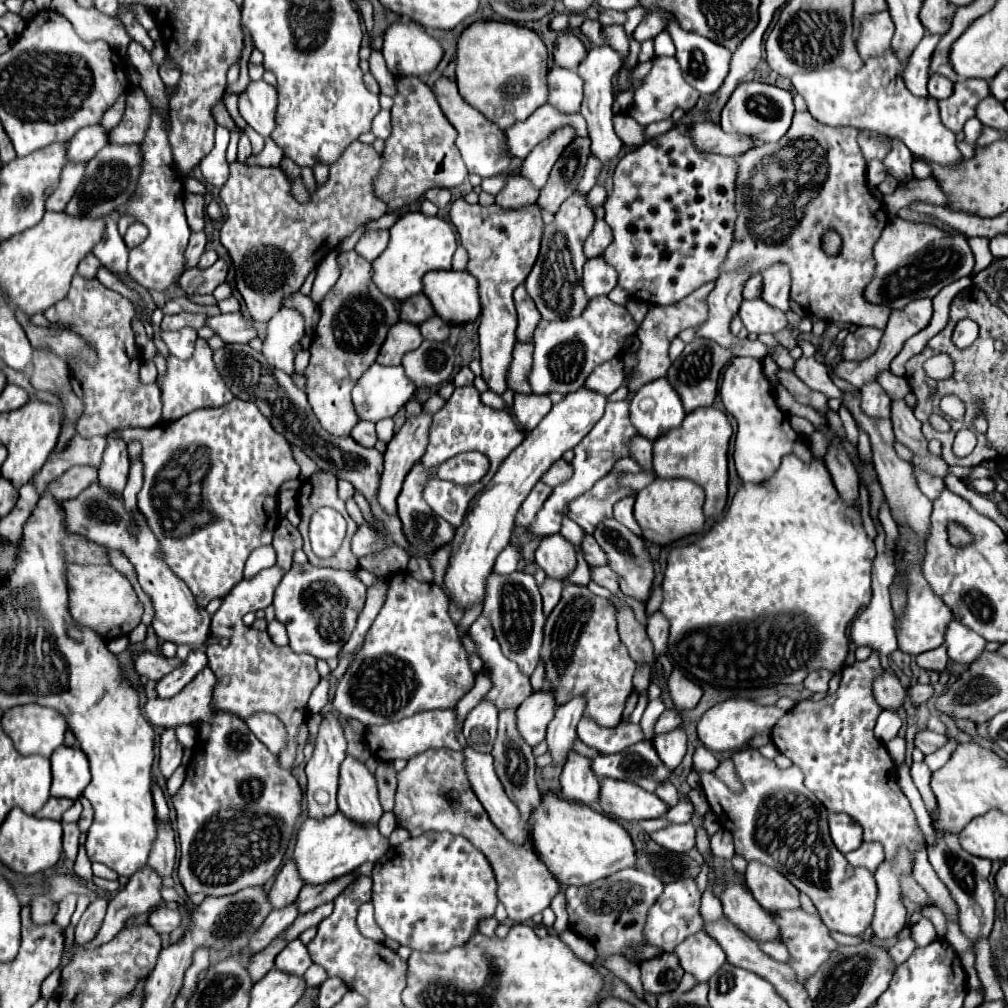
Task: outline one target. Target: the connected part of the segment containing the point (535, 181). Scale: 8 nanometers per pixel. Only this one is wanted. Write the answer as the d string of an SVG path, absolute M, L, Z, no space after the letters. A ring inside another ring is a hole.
M562 128L562 132L554 132L554 136L550 136L548 140L544 140L542 144L538 144L528 158L522 162L520 174L536 188L542 190L548 174L554 166L554 162L558 160L558 156L562 154L562 148L566 148L566 144L570 142L570 138L574 138L574 130L572 128Z

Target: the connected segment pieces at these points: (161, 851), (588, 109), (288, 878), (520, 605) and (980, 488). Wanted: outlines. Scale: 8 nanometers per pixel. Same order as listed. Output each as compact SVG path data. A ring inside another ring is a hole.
M158 822L158 840L154 842L152 854L150 854L150 868L156 870L160 878L172 876L174 872L174 858L176 858L176 844L174 844L174 832L170 824Z
M594 46L590 48L588 56L582 60L578 66L578 74L584 78L584 102L582 102L582 116L586 118L588 124L588 136L592 140L592 154L602 162L610 164L614 158L618 158L622 150L622 140L614 134L612 128L612 102L614 102L614 92L612 92L612 76L622 68L622 54L616 52L610 46Z
M288 860L284 864L284 868L278 872L274 886L268 892L268 900L272 904L272 908L284 908L288 904L292 904L302 888L302 880L298 880L298 872L294 872L294 862Z
M512 572L508 576L490 574L490 584L486 584L486 600L484 600L482 616L490 620L496 640L500 642L502 654L514 660L522 668L522 672L530 676L540 660L542 624L546 622L536 580L526 572Z
M984 477L980 478L980 480L974 480L974 482L968 482L968 486L974 486L974 490L980 492L980 494L990 494L990 492L996 490L996 484L994 484L994 480L991 477Z

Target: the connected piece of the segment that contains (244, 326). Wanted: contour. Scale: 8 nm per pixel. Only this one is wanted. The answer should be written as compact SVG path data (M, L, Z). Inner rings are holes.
M238 312L208 316L206 326L212 328L216 336L222 338L222 342L238 342L238 344L244 342L246 344L250 338L256 336L254 328Z

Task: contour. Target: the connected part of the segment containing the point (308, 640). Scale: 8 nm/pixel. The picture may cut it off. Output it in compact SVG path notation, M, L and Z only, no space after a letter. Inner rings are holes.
M292 564L290 572L282 578L274 594L276 620L280 620L290 638L290 648L298 654L310 654L314 658L336 658L342 646L348 642L356 618L362 612L366 600L366 586L356 580L352 572L334 568L322 568L306 564Z

